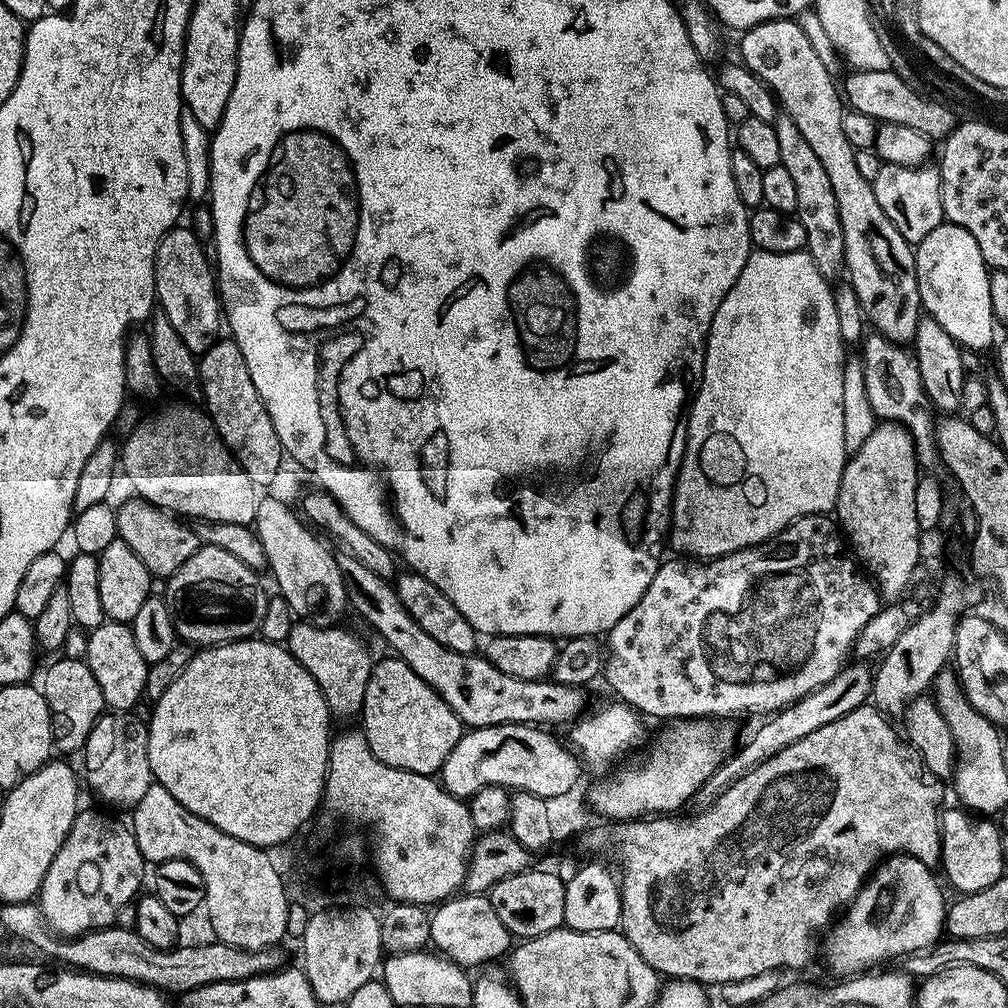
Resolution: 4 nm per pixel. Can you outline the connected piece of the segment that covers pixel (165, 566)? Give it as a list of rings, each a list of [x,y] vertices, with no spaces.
[[[131,498],[116,508],[116,535],[146,566],[146,570],[156,578],[173,576],[179,568],[202,546],[195,530],[181,522],[175,515],[169,514],[149,500]]]

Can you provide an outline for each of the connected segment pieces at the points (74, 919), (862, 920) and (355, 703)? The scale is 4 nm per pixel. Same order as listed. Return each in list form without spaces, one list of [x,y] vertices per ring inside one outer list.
[[[77,811],[74,822],[70,826],[70,834],[66,834],[66,842],[54,854],[54,862],[50,862],[50,870],[46,870],[46,878],[40,887],[38,907],[44,915],[44,923],[48,931],[60,938],[75,938],[83,932],[91,932],[93,928],[111,928],[116,924],[122,906],[133,903],[141,891],[140,883],[144,880],[146,861],[138,850],[138,842],[134,838],[131,827],[120,820],[115,820],[107,811]]]
[[[907,854],[889,855],[869,875],[868,879],[864,882],[864,887],[852,899],[842,918],[837,919],[831,925],[827,935],[823,937],[822,960],[824,956],[829,970],[832,972],[844,972],[840,974],[856,974],[861,970],[872,970],[877,966],[887,965],[884,964],[887,960],[903,961],[905,956],[914,954],[916,950],[922,950],[926,946],[930,946],[941,939],[942,933],[945,931],[945,889],[942,887],[938,876],[938,881],[936,881],[936,876],[932,872],[935,871],[929,865],[924,864],[913,856]]]
[[[296,622],[292,625],[286,647],[289,654],[310,674],[310,678],[318,682],[333,717],[359,717],[366,698],[366,682],[370,682],[374,656],[368,653],[367,646],[354,633],[347,632],[344,626],[319,628],[313,624]]]

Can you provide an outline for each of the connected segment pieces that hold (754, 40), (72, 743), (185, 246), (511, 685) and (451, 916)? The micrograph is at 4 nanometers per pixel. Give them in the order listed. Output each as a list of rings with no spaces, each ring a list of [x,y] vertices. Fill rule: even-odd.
[[[792,18],[767,20],[747,29],[740,40],[740,56],[745,68],[759,78],[776,97],[783,115],[789,116],[802,130],[802,138],[814,150],[826,169],[834,198],[838,198],[838,218],[842,222],[844,266],[847,279],[858,294],[865,319],[879,335],[901,346],[916,339],[917,322],[922,315],[916,277],[913,245],[898,234],[898,226],[886,218],[886,210],[874,194],[872,181],[862,178],[854,163],[856,149],[842,131],[846,111],[841,89],[832,81],[818,49],[804,28]]]
[[[56,659],[60,660],[54,661],[45,670],[42,683],[42,691],[52,715],[52,743],[57,753],[79,753],[96,726],[96,720],[106,712],[106,705],[102,690],[98,690],[98,682],[94,682],[94,674],[84,660]]]
[[[191,227],[172,228],[160,240],[154,266],[159,311],[164,312],[166,318],[170,318],[170,326],[178,330],[182,342],[186,342],[186,346],[190,346],[190,350],[197,354],[204,353],[210,345],[216,343],[222,332],[218,280],[210,263],[209,253],[208,256],[204,253],[203,242],[205,241]]]
[[[353,556],[339,557],[340,569],[350,589],[350,604],[356,612],[393,648],[395,655],[426,686],[430,686],[458,714],[461,725],[469,729],[498,726],[499,724],[530,724],[533,726],[552,726],[548,724],[571,725],[585,715],[584,688],[571,688],[558,684],[551,678],[523,680],[511,677],[491,664],[484,654],[458,654],[437,642],[410,618],[402,598],[398,598],[395,587],[389,581],[378,578],[371,570],[366,570],[362,562]]]
[[[457,894],[433,907],[430,915],[430,944],[435,951],[441,956],[447,956],[465,970],[473,970],[479,964],[486,964],[490,960],[496,960],[500,955],[503,957],[505,953],[513,947],[514,937],[511,932],[506,930],[506,926],[502,926],[502,922],[498,919],[498,914],[494,911],[494,906],[484,894]]]

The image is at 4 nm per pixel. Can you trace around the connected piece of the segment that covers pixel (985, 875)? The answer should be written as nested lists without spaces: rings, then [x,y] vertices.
[[[955,807],[940,812],[939,867],[944,868],[943,879],[946,884],[948,879],[949,889],[957,888],[957,893],[960,894],[986,890],[986,886],[998,882],[1006,872],[999,841],[1002,832],[991,819],[977,818],[963,807]]]

